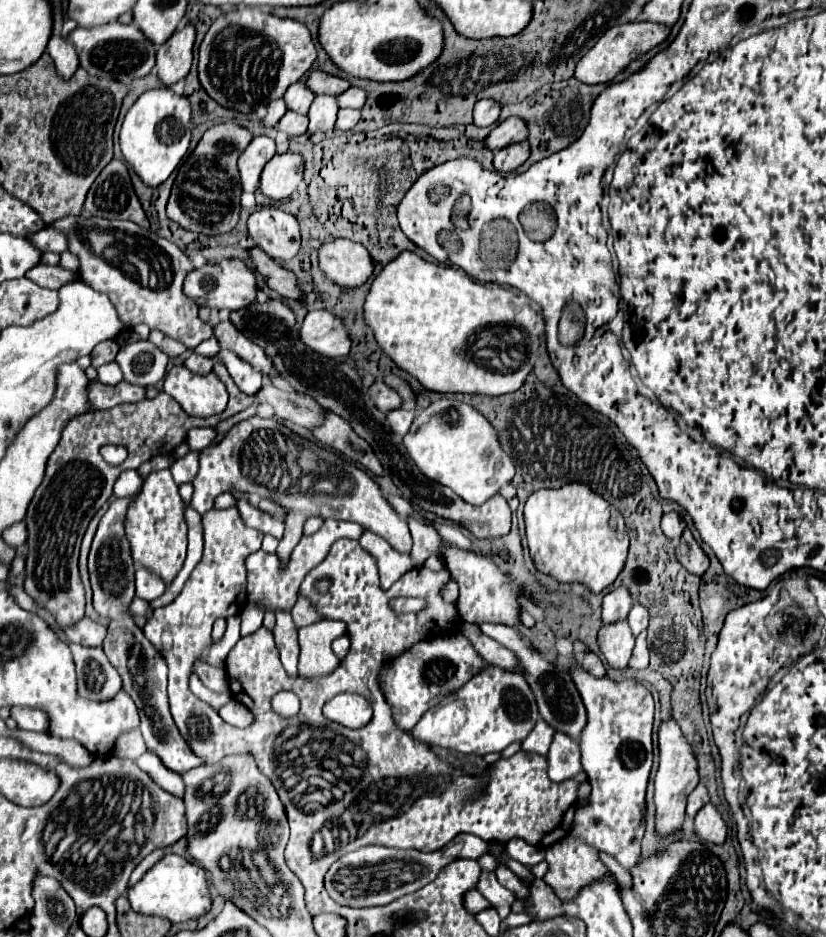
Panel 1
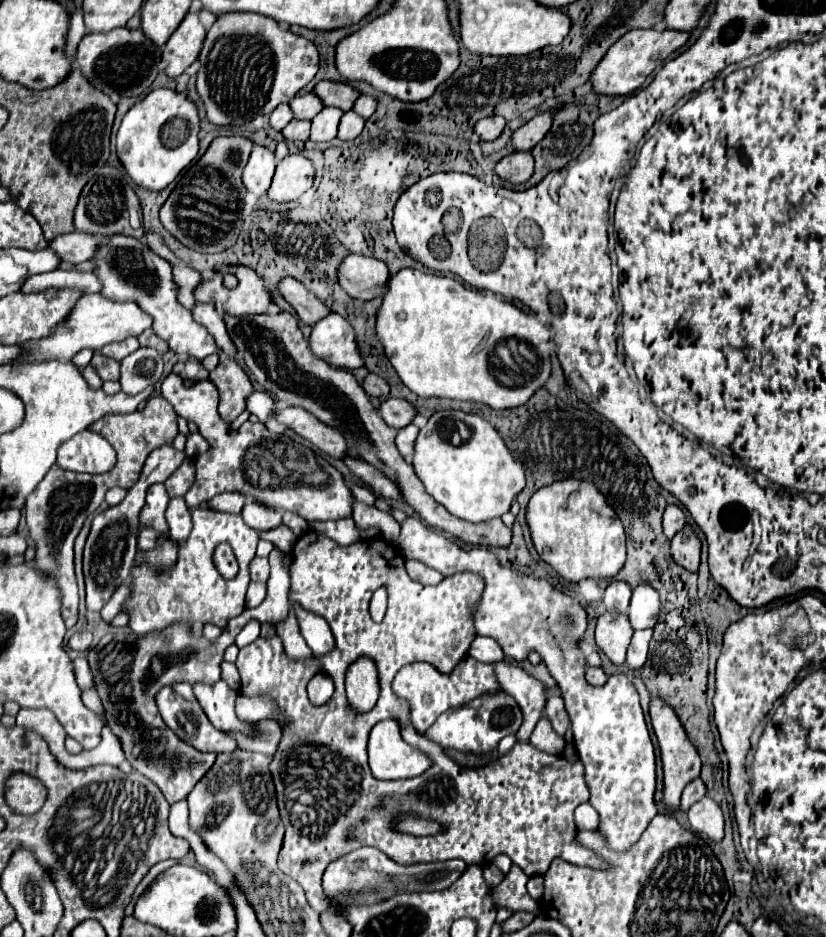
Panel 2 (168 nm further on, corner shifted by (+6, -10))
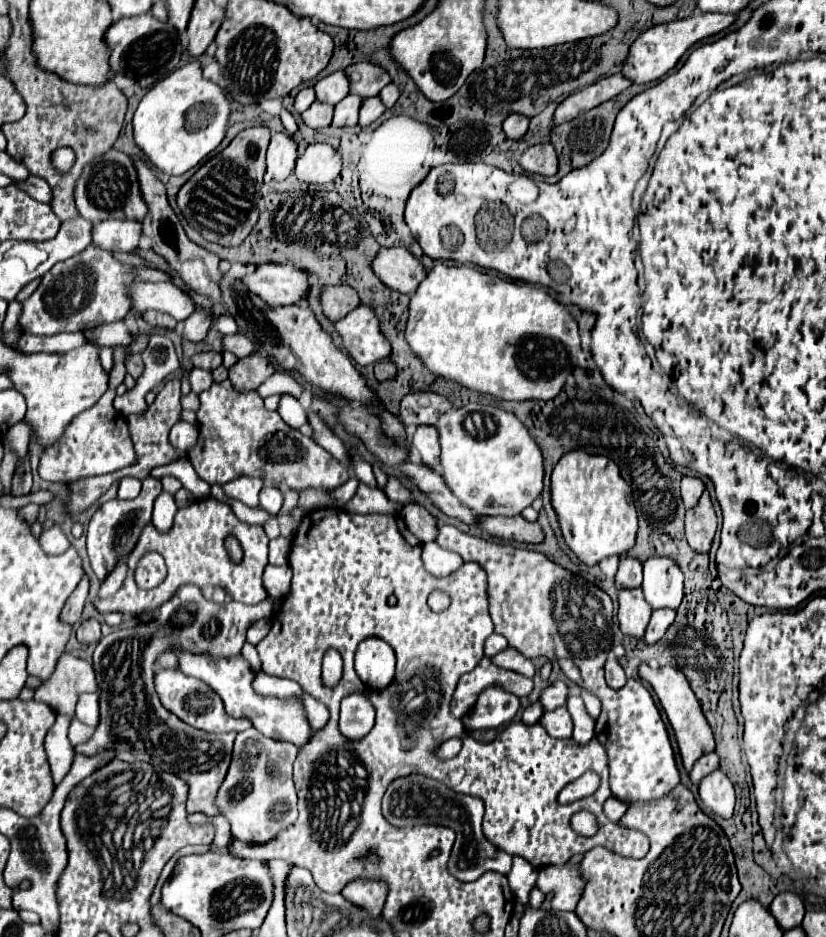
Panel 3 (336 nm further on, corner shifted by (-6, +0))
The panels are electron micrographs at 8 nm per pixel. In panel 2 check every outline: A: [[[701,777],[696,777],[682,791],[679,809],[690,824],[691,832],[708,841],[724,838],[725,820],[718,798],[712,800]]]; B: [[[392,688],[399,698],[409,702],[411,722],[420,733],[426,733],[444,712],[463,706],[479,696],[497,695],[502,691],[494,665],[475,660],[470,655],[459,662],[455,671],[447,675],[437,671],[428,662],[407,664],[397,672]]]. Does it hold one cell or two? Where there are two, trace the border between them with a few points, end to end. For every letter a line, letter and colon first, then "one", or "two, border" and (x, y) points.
A: two, border (709, 793), (701, 796), (686, 811), (685, 815)
B: one

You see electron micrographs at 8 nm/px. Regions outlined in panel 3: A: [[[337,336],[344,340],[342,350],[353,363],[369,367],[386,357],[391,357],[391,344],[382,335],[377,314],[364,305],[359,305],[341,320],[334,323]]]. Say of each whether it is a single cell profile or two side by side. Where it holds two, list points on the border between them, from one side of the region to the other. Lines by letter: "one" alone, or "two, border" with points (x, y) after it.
A: one

